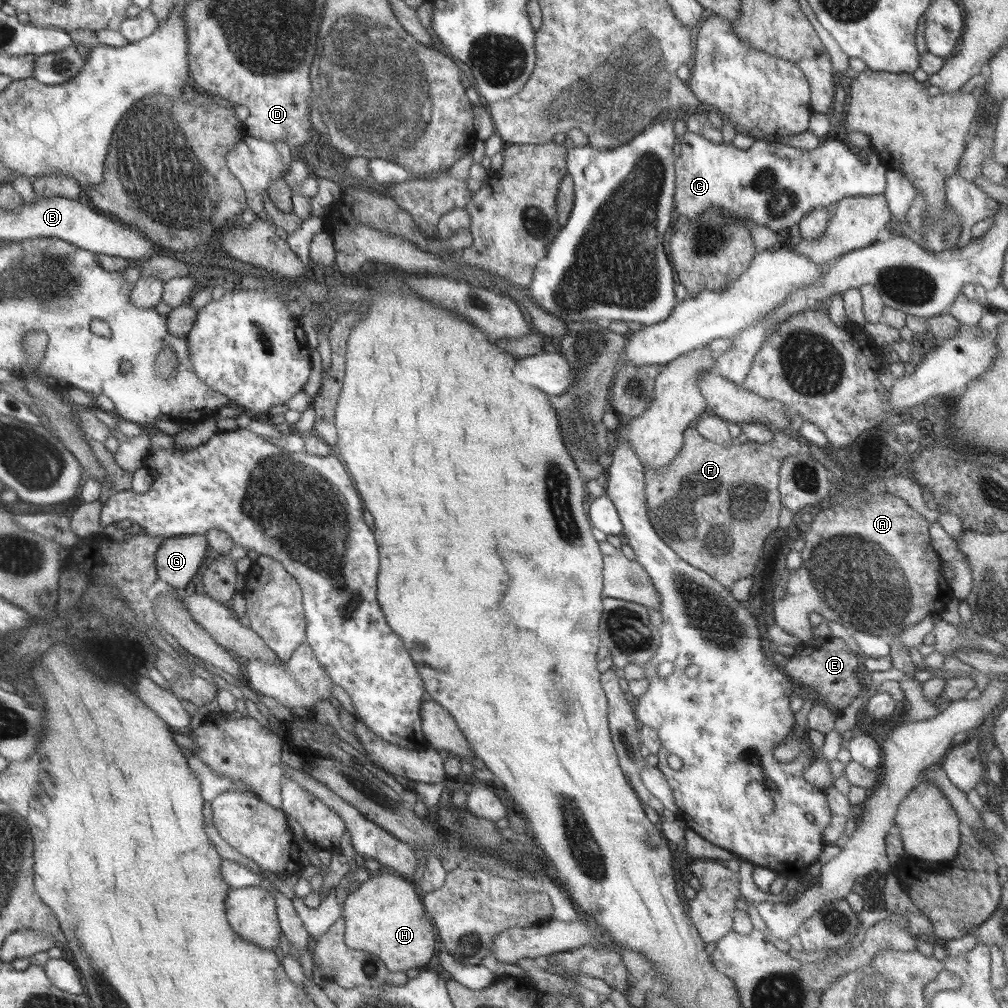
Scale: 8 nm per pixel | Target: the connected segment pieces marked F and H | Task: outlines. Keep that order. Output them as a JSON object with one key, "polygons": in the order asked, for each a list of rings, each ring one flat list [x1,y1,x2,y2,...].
{"polygons":[[[686,429,685,446,677,458,660,470,645,472,645,494,654,530,682,559,713,575,729,590,736,580,751,576,766,536,778,528,782,508,778,473,786,457,806,448,786,432,773,431,772,440,765,444,748,441,726,447,711,442,696,429]],[[389,873,371,876,348,894,341,906,346,926,345,942,354,950,368,951,378,956,391,971,423,968,436,954,438,934,422,901,414,886,402,876]]]}

